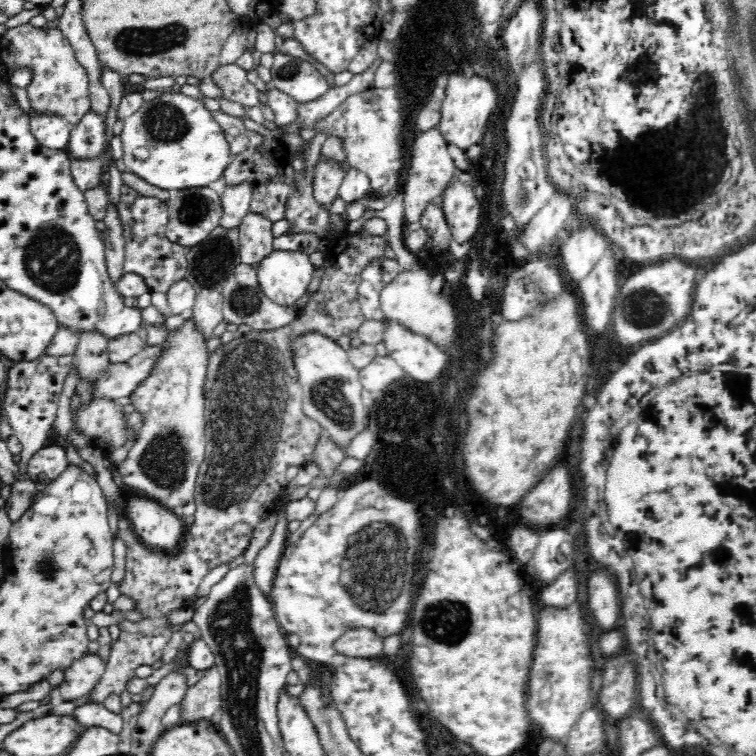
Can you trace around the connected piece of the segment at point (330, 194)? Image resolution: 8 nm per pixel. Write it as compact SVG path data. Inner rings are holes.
M317 159L315 179L313 182L313 195L318 204L329 207L339 196L345 173L338 161L332 159Z

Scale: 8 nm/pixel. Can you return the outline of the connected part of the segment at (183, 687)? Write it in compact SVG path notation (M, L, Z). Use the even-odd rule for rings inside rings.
M188 633L188 636L184 634L184 641L180 644L180 648L178 648L179 652L182 654L188 654L174 666L174 670L170 670L170 672L166 672L160 680L154 685L155 689L153 691L153 695L150 697L149 701L142 708L142 712L138 715L138 720L135 729L132 733L131 738L131 747L132 754L152 754L154 750L154 746L156 746L158 740L162 738L164 734L164 729L162 725L163 714L182 698L184 698L186 692L188 692L188 678L186 678L186 674L184 674L184 668L190 665L189 652L193 650L193 644L198 642L198 638L195 640L195 636L191 633Z

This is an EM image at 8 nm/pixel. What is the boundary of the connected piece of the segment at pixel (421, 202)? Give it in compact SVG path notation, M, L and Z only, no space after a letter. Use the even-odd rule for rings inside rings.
M436 127L421 132L414 138L412 146L410 146L410 162L408 162L408 170L406 170L406 180L402 185L402 204L404 207L404 220L411 227L416 227L420 220L420 216L429 204L440 205L440 194L446 188L448 180L453 173L457 172L454 160L447 152L447 144Z

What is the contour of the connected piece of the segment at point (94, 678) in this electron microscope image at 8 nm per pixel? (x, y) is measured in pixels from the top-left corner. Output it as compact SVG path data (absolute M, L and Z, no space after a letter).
M88 654L64 670L64 679L56 686L63 700L68 702L88 694L96 686L104 668L105 664L96 654Z

